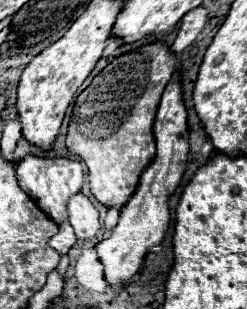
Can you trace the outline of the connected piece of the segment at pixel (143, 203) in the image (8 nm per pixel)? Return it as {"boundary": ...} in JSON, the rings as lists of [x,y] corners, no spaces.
{"boundary":[[[174,73],[170,83],[166,85],[166,91],[162,95],[158,115],[154,121],[154,137],[156,137],[156,159],[146,167],[146,171],[140,177],[140,185],[136,193],[130,197],[130,201],[124,205],[124,211],[120,211],[120,221],[112,229],[110,237],[102,239],[96,245],[98,259],[104,265],[106,281],[108,285],[124,285],[130,283],[136,273],[140,273],[144,257],[150,247],[160,245],[166,237],[166,231],[170,227],[170,209],[168,209],[168,197],[176,191],[176,187],[182,181],[182,175],[186,171],[188,163],[188,113],[184,107],[182,97],[182,77]]]}

